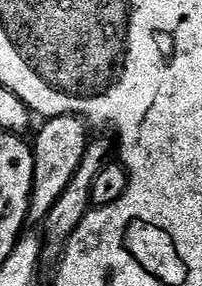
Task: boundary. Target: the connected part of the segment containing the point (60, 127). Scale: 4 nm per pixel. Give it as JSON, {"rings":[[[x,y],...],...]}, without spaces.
{"rings":[[[54,115],[46,118],[45,123],[41,127],[41,132],[37,135],[37,140],[32,140],[33,149],[33,192],[29,198],[29,218],[30,224],[44,224],[45,218],[49,215],[49,210],[55,205],[55,201],[59,201],[63,189],[67,189],[67,185],[71,185],[71,177],[75,177],[75,169],[79,169],[79,161],[83,161],[83,153],[89,148],[91,142],[90,128],[87,126],[86,120],[79,115]]]}

